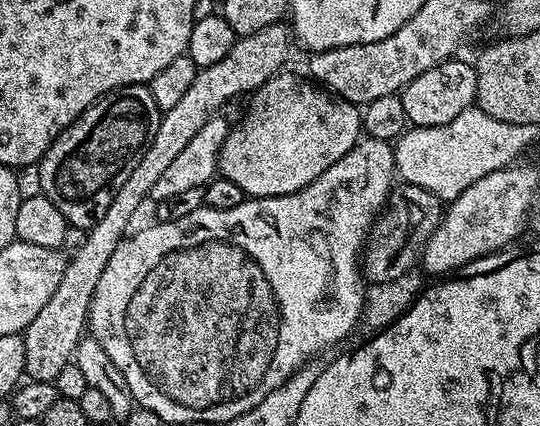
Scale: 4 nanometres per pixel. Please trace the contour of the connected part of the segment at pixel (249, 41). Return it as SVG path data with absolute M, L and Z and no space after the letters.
M281 21L274 25L266 25L258 33L239 36L236 44L222 57L222 61L214 61L214 65L201 67L197 70L189 91L185 93L174 109L163 112L160 116L158 133L154 133L154 141L142 153L142 161L138 161L130 177L122 184L122 189L114 193L114 201L110 201L110 209L106 209L104 216L93 227L87 228L80 248L64 264L62 281L58 281L58 289L54 289L54 297L42 305L38 317L30 321L30 325L22 332L26 361L24 374L34 383L55 383L58 373L66 369L68 363L73 362L76 347L86 331L88 320L88 306L98 287L98 277L102 277L102 269L106 269L106 261L114 257L114 249L129 234L133 226L132 218L136 210L151 196L154 184L158 177L162 177L165 169L174 162L174 157L190 145L194 133L206 125L206 121L221 110L223 103L231 101L235 95L251 93L266 81L285 70L284 62L294 48L294 36L287 22Z

